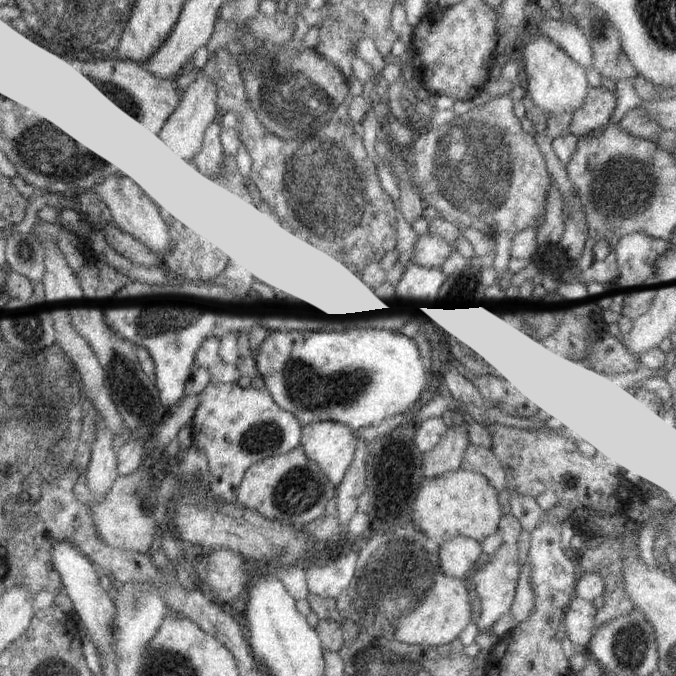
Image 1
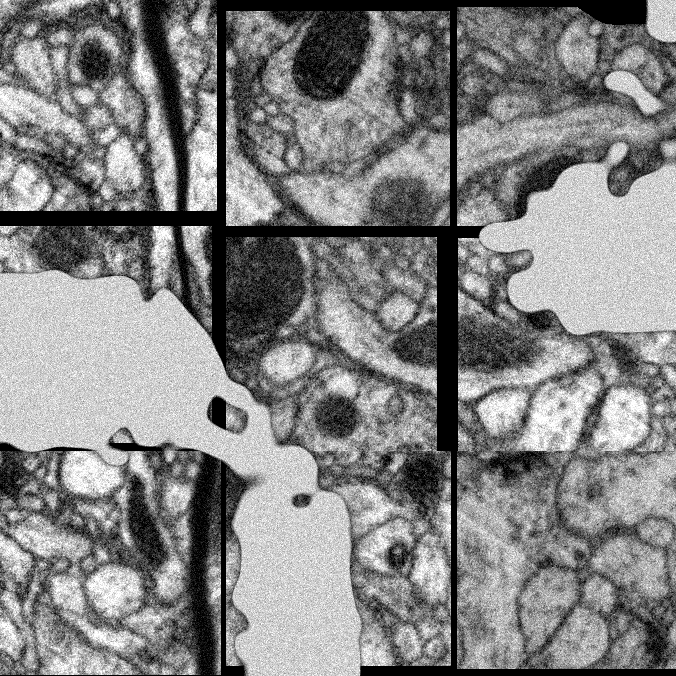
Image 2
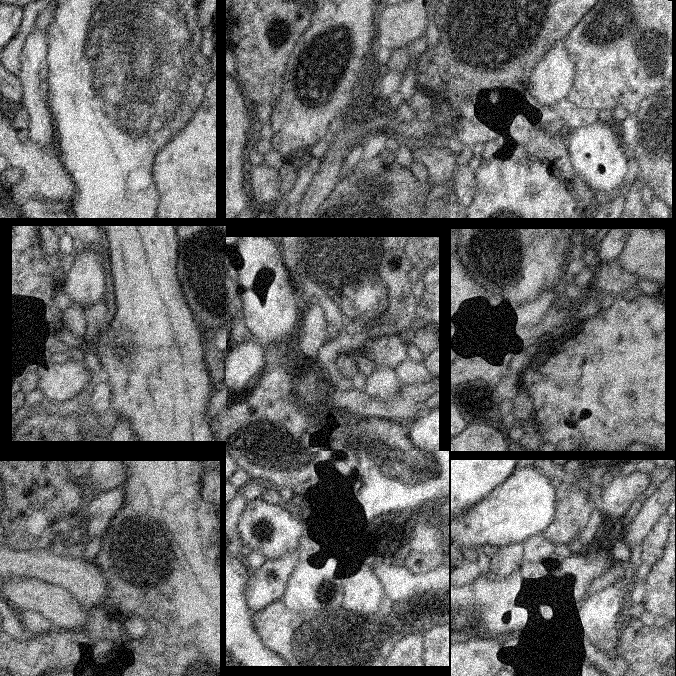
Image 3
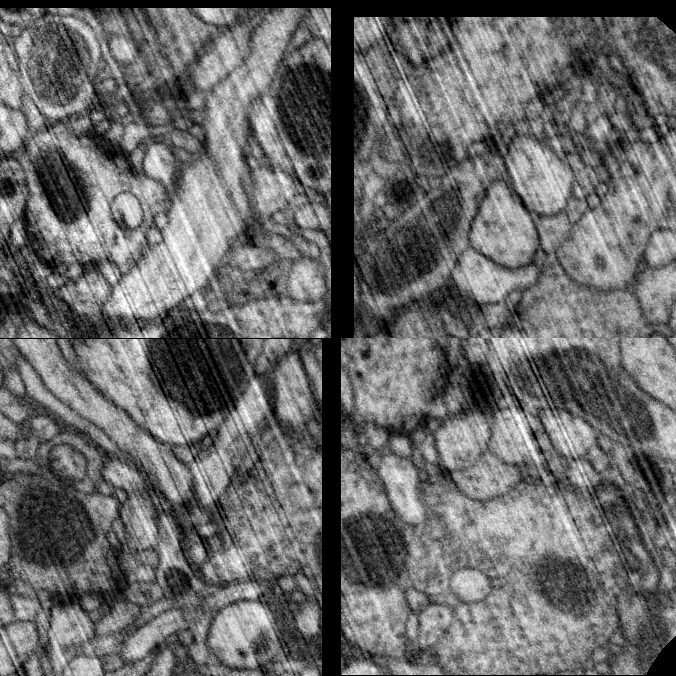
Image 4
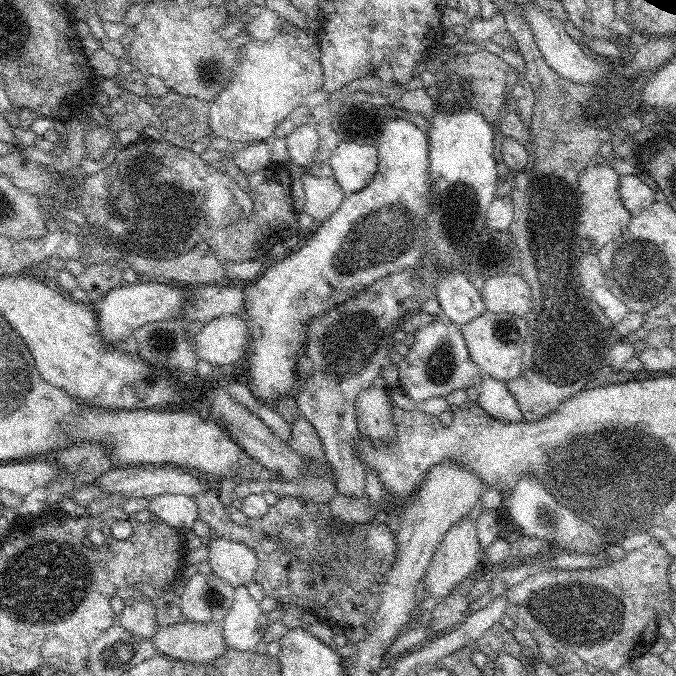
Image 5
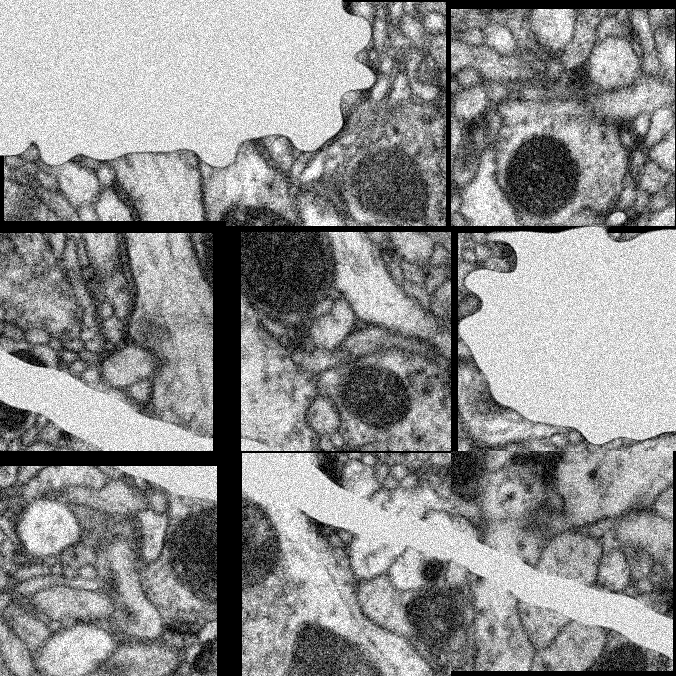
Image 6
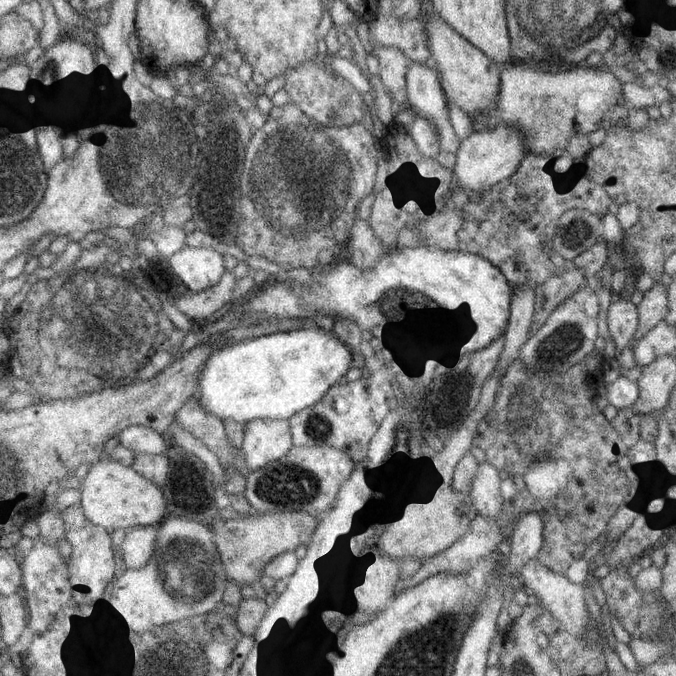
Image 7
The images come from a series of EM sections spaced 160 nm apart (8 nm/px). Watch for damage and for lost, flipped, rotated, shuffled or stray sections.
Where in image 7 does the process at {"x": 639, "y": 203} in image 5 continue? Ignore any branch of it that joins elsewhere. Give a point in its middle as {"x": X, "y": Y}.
{"x": 137, "y": 549}

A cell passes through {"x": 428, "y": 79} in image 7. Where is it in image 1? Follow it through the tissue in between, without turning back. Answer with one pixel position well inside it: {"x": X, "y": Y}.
{"x": 183, "y": 136}

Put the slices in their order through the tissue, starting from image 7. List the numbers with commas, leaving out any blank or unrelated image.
7, 1, 5, 3, 6, 2, 4

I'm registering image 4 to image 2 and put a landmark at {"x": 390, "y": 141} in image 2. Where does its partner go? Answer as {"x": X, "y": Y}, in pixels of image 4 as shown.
{"x": 164, "y": 192}

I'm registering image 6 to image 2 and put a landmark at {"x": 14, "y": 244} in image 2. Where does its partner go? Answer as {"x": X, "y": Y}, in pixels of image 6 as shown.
{"x": 4, "y": 273}

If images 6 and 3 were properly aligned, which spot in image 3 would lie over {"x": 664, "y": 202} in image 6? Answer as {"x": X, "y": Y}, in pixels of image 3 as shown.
{"x": 615, "y": 307}

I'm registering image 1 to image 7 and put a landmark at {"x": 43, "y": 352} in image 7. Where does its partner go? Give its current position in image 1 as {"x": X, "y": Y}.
{"x": 571, "y": 329}

